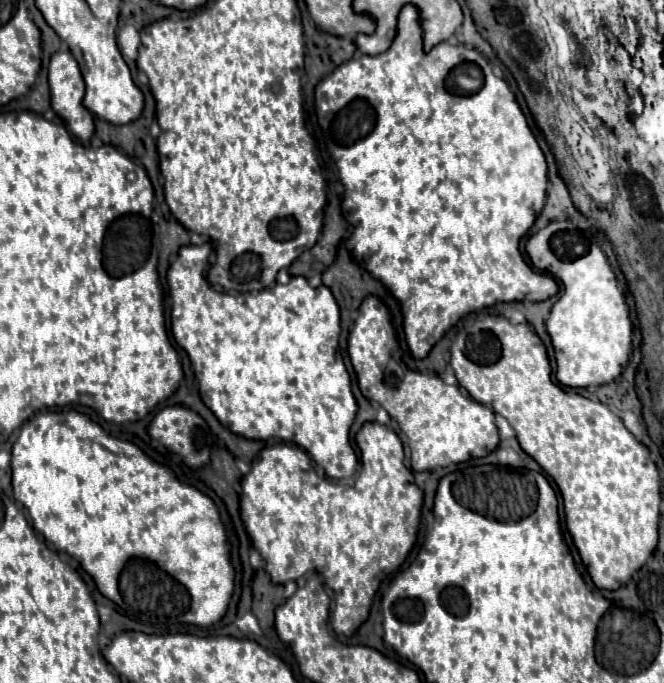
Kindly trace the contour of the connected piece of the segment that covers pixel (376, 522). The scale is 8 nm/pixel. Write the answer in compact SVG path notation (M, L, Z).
M368 422L356 438L362 452L362 468L354 484L330 482L312 470L308 454L298 446L266 446L252 460L252 470L240 486L240 520L252 540L252 546L266 562L272 584L296 582L308 572L322 572L326 586L334 594L332 630L352 636L368 618L368 610L382 580L402 566L416 540L416 526L422 508L422 490L414 484L410 468L404 466L402 442L394 430Z

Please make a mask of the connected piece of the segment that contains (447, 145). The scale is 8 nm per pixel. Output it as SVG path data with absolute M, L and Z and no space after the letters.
M408 4L402 8L398 16L398 34L386 52L378 56L366 56L357 52L352 59L340 64L330 76L326 76L316 86L314 92L318 124L324 132L328 154L336 160L338 180L344 186L342 216L352 228L350 236L346 238L346 248L354 256L354 262L360 264L364 270L368 270L376 280L380 280L384 288L400 302L400 310L404 314L406 344L416 360L426 358L434 344L444 336L444 332L474 310L488 308L498 302L522 302L522 300L540 302L552 298L558 292L558 284L554 282L554 278L532 272L532 268L522 260L518 248L520 238L528 232L528 228L534 224L538 212L544 206L548 178L546 178L544 154L528 128L528 122L512 90L502 78L494 76L490 62L480 52L440 42L438 46L432 48L430 54L424 54L420 50L420 44L422 44L422 30L418 24L418 10L412 4Z

